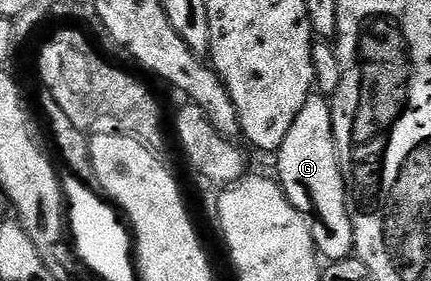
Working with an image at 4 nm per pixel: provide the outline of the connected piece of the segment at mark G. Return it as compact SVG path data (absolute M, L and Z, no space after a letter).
M310 94L291 129L287 129L287 137L283 137L283 145L275 158L275 178L289 204L307 221L318 256L325 261L350 258L354 254L353 230L345 208L345 186L333 144L333 108L328 98Z

